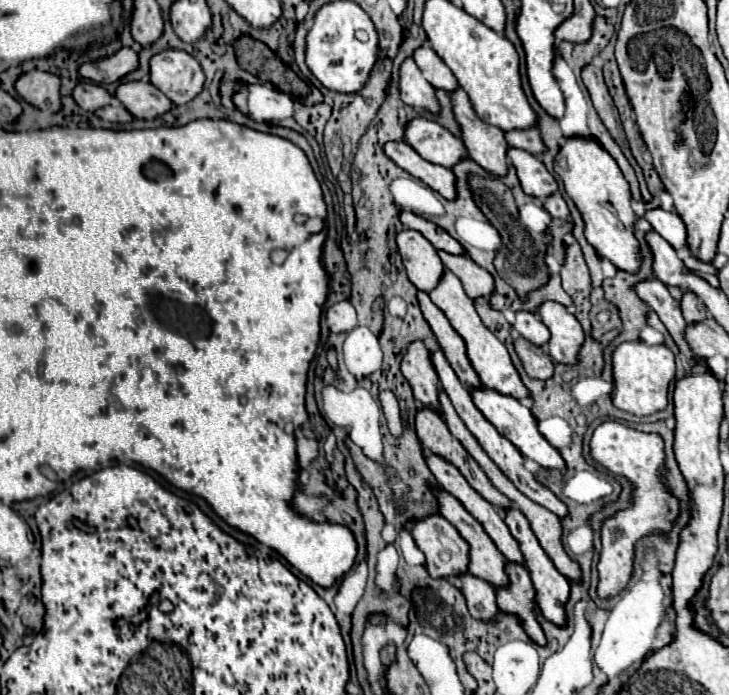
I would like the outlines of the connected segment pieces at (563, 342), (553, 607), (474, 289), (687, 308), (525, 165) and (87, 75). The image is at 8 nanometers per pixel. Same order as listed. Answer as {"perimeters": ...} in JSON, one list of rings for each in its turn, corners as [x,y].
{"perimeters":[[[[546,301],[538,315],[552,333],[548,343],[552,359],[564,365],[578,365],[578,355],[584,345],[584,331],[578,319],[554,301]]],[[[512,509],[512,513],[508,513],[506,525],[510,527],[512,535],[520,541],[520,549],[522,549],[522,553],[524,553],[524,565],[526,565],[526,569],[530,571],[532,583],[536,585],[536,605],[540,607],[542,615],[544,615],[550,623],[554,623],[554,625],[558,625],[558,627],[566,627],[566,609],[564,609],[564,605],[566,605],[566,601],[568,601],[568,597],[570,597],[570,583],[568,583],[568,579],[566,579],[564,575],[560,575],[558,569],[552,565],[550,557],[548,557],[548,555],[544,553],[544,549],[540,547],[536,535],[534,535],[532,529],[530,529],[528,519],[524,517],[524,513],[522,513],[520,509]]],[[[440,253],[444,257],[446,269],[450,269],[462,283],[466,295],[476,301],[480,297],[490,297],[494,293],[494,277],[476,265],[470,257],[452,257],[450,253]]],[[[686,291],[682,297],[682,315],[684,315],[688,325],[702,323],[706,319],[706,307],[694,293]]],[[[508,149],[508,159],[514,165],[526,195],[546,199],[558,191],[556,179],[548,173],[544,163],[536,155],[524,153],[522,149]]],[[[122,47],[116,55],[108,59],[102,59],[98,63],[84,63],[80,67],[80,77],[92,83],[116,83],[136,69],[138,69],[138,51]]]]}

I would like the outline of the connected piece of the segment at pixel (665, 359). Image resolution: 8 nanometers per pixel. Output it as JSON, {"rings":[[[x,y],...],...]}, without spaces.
{"rings":[[[642,341],[622,343],[614,351],[614,383],[616,389],[612,393],[612,401],[618,409],[632,415],[652,415],[664,411],[668,405],[668,385],[676,375],[674,353],[662,347],[650,347]]]}

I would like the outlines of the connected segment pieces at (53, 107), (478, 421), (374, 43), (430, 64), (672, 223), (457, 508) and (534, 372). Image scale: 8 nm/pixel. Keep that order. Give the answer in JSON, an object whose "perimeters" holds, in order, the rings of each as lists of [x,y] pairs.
{"perimeters":[[[[30,71],[16,81],[16,91],[26,103],[34,105],[40,111],[58,113],[62,107],[62,103],[60,103],[60,79],[52,73]]],[[[438,351],[438,353],[432,353],[432,363],[436,365],[436,371],[440,373],[440,383],[442,383],[442,387],[444,387],[444,391],[446,391],[446,395],[450,397],[450,401],[452,401],[452,405],[454,405],[454,409],[456,409],[456,413],[460,415],[460,419],[466,423],[466,427],[470,429],[470,433],[478,439],[478,443],[482,445],[482,449],[490,455],[490,459],[500,467],[500,471],[526,495],[526,497],[530,497],[534,503],[538,503],[538,505],[542,505],[542,507],[546,507],[548,511],[552,511],[554,515],[558,515],[560,519],[564,519],[566,515],[568,515],[568,507],[546,487],[546,485],[542,485],[526,467],[524,467],[524,455],[506,439],[506,437],[502,437],[498,431],[496,431],[496,427],[480,413],[480,409],[474,405],[474,401],[472,401],[472,395],[470,395],[470,389],[458,379],[458,375],[454,373],[454,369],[450,367],[450,363],[448,363],[448,359],[444,357],[444,353],[442,351]]],[[[334,1],[324,5],[306,37],[306,63],[316,79],[336,93],[358,93],[378,59],[378,33],[372,19],[352,1]]],[[[424,45],[420,49],[416,49],[414,53],[414,61],[416,65],[420,67],[422,75],[436,87],[436,89],[442,89],[446,93],[452,93],[456,91],[460,85],[458,85],[458,79],[454,77],[454,73],[450,71],[450,67],[436,55],[436,51],[430,47],[430,45]]],[[[652,209],[652,211],[646,211],[646,219],[654,227],[654,231],[658,231],[674,249],[688,249],[688,241],[686,241],[688,233],[680,217],[664,209]]],[[[444,491],[444,513],[442,513],[458,533],[472,545],[470,549],[470,573],[478,579],[488,581],[494,587],[506,587],[506,559],[494,541],[488,537],[484,527],[466,511],[466,507]]],[[[518,337],[514,341],[514,349],[530,377],[550,379],[554,375],[554,361],[540,347],[532,345],[530,341],[524,341],[524,337]]]]}

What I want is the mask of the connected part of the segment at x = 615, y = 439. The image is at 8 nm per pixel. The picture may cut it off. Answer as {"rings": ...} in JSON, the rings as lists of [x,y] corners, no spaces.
{"rings":[[[604,421],[596,427],[592,441],[590,441],[592,457],[612,471],[614,475],[624,475],[628,481],[632,481],[634,489],[634,505],[626,511],[616,513],[612,519],[608,519],[602,527],[602,555],[598,563],[600,583],[598,583],[598,595],[610,597],[620,593],[632,575],[632,557],[634,557],[634,543],[652,533],[652,531],[670,531],[676,515],[678,515],[678,501],[672,497],[664,483],[662,475],[664,469],[664,443],[660,435],[654,433],[642,433],[632,427],[626,427],[618,421]]]}

